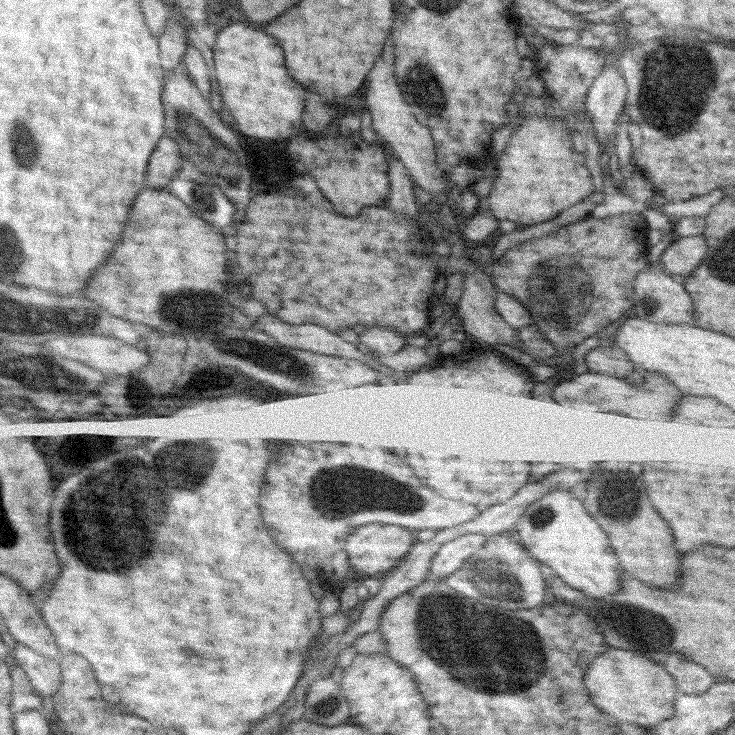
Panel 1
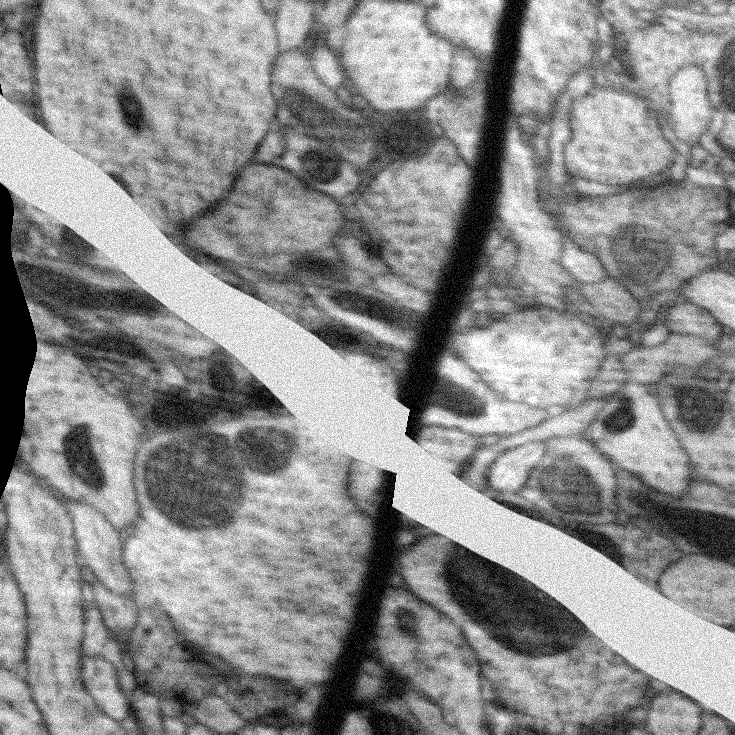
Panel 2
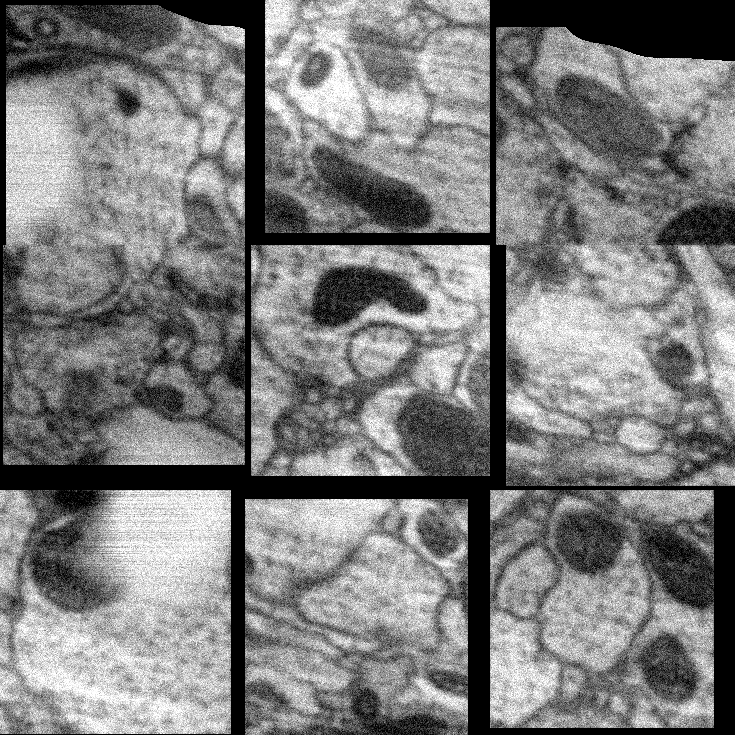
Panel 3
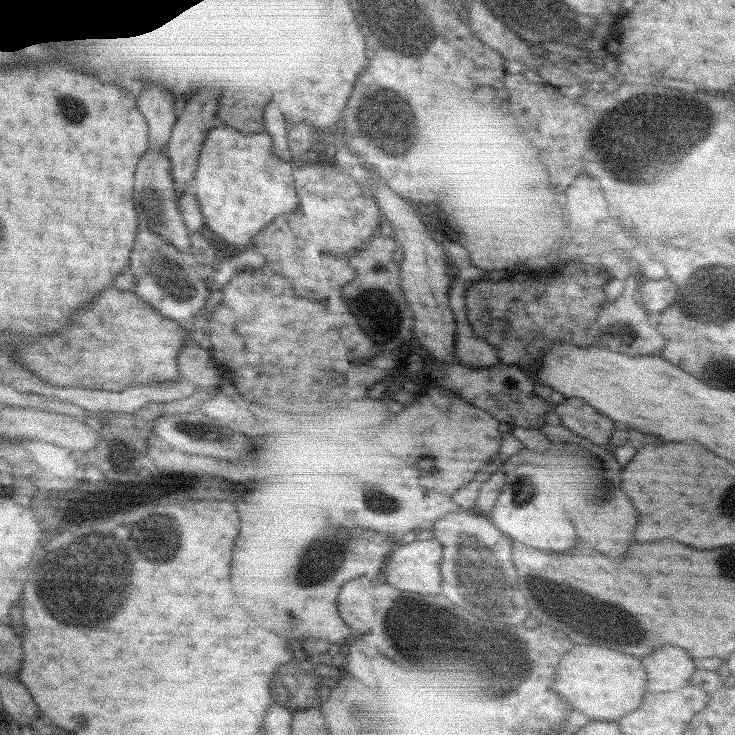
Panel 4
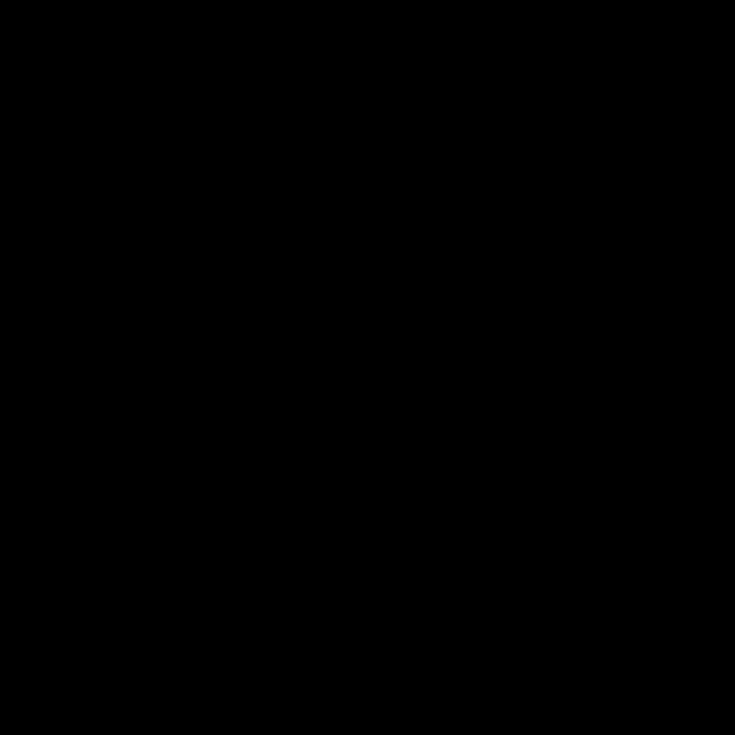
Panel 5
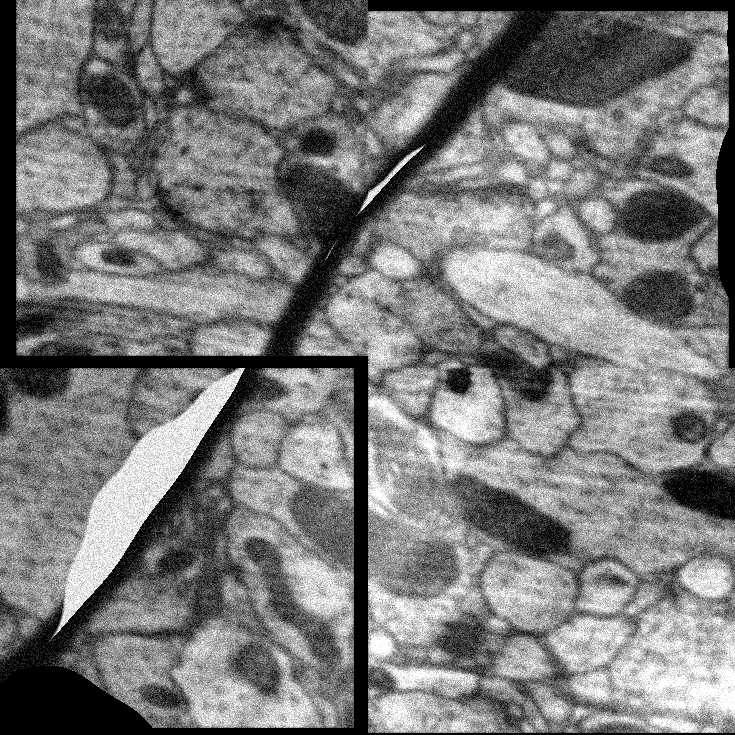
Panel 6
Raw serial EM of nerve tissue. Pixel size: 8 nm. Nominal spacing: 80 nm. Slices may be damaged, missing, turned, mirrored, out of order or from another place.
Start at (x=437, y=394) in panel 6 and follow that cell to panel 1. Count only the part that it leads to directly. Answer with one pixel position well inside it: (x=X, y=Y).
(x=556, y=530)

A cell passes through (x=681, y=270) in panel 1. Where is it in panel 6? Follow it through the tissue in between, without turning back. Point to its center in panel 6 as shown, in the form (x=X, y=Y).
(x=600, y=216)

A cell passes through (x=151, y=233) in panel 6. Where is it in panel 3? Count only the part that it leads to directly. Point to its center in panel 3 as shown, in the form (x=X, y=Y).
(x=528, y=411)

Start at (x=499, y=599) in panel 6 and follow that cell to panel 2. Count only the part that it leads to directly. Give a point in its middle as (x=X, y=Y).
(x=703, y=589)

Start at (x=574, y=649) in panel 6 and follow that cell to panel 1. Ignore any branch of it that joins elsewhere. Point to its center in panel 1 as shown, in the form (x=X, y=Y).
(x=700, y=716)

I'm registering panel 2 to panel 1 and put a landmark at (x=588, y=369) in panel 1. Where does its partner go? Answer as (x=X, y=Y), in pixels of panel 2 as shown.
(x=673, y=327)

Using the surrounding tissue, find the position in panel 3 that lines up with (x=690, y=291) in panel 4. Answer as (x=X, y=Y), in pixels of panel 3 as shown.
(x=237, y=354)

